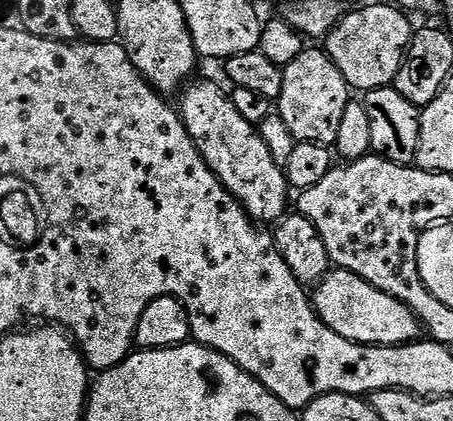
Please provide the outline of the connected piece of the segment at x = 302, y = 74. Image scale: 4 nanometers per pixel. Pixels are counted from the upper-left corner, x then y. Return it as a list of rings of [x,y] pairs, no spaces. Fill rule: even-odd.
[[[306,49],[298,53],[295,61],[283,67],[282,93],[278,100],[278,113],[286,121],[286,129],[298,143],[317,143],[331,148],[338,137],[338,128],[342,125],[342,113],[350,102],[350,88],[346,77],[330,61],[323,49]]]

